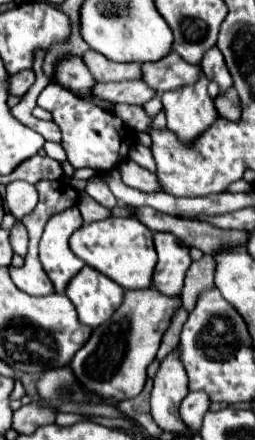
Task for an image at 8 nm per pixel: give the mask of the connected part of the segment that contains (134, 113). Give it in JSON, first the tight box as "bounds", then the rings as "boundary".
{"bounds":[114,103,150,131],"boundary":[[[120,103],[120,105],[114,105],[114,111],[132,129],[136,129],[136,131],[150,131],[150,117],[144,113],[142,107]]]}

